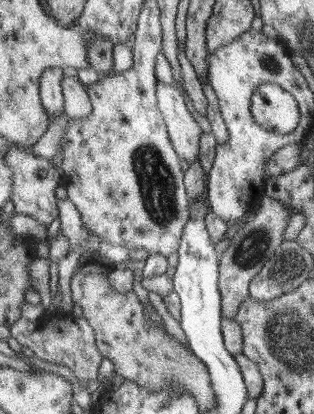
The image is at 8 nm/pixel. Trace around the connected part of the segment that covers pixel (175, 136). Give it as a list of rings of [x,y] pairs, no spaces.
[[[158,82],[158,103],[167,122],[168,134],[171,134],[175,151],[180,158],[191,164],[200,155],[198,143],[203,134],[200,125],[188,111],[177,86]]]

